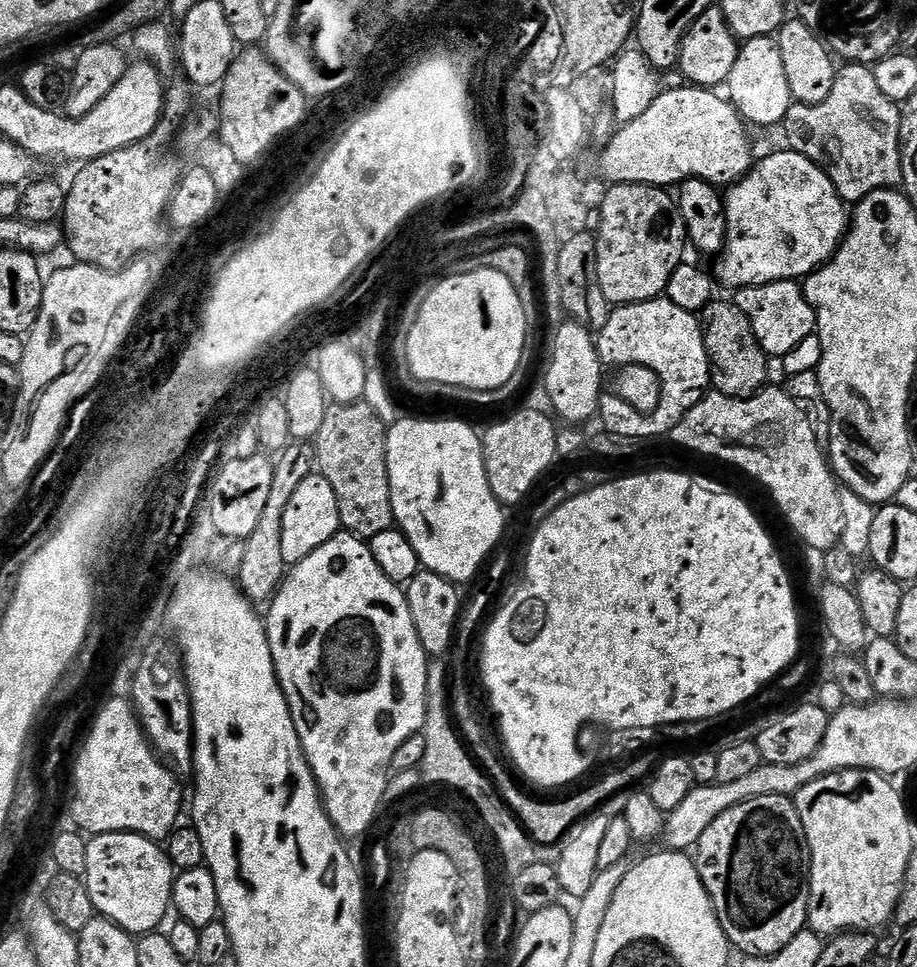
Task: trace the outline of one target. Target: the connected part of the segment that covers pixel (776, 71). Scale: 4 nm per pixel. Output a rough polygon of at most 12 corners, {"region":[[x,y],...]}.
{"region":[[773,37],[740,44],[726,96],[749,125],[794,101]]}

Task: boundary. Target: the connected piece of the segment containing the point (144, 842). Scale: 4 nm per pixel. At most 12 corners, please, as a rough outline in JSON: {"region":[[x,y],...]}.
{"region":[[137,832],[87,841],[90,902],[139,938],[172,908],[174,869]]}

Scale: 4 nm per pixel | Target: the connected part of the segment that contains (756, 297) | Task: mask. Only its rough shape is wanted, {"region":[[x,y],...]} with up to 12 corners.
{"region":[[794,280],[737,288],[734,302],[768,357],[816,331]]}

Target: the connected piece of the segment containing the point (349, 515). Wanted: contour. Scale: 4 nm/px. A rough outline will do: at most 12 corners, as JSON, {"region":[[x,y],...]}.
{"region":[[365,401],[329,403],[316,468],[340,527],[394,527],[388,428]]}

